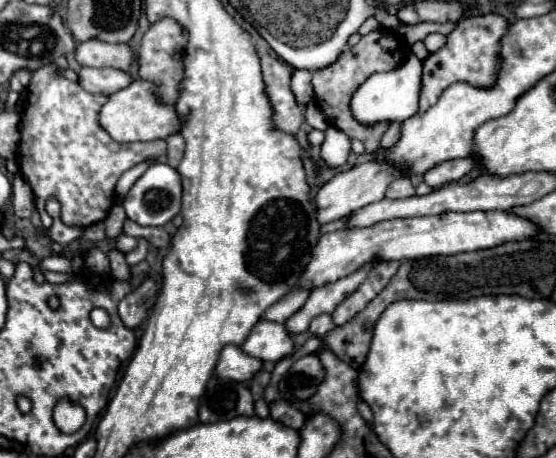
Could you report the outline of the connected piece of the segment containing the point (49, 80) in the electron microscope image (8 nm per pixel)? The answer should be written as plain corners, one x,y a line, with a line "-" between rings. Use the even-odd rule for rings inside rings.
47,65
43,69
37,69
31,77
31,83
27,87
27,103
21,119
21,147
17,161
21,175
25,177
29,187
33,187
37,211
45,227
53,225
53,219
45,211
45,201
49,197
59,199
61,221
65,225
89,227
93,223
103,221
113,205
117,179
137,163
147,159
161,159
167,153
167,143
161,139
151,143
117,143
111,137
107,137
107,131
99,123
99,111
105,101
107,101
105,95
87,93
79,83
59,75
59,65

